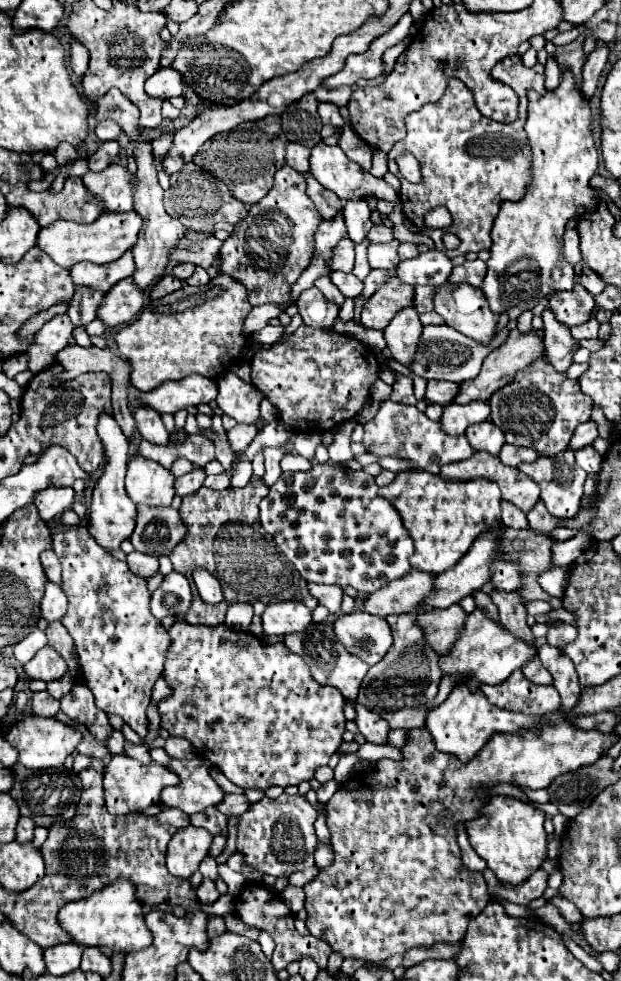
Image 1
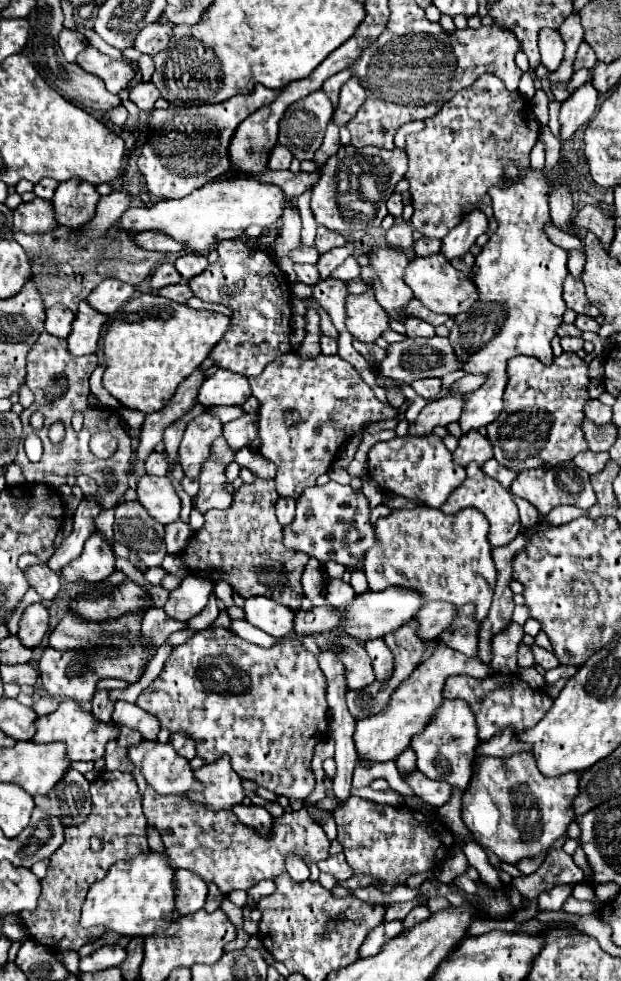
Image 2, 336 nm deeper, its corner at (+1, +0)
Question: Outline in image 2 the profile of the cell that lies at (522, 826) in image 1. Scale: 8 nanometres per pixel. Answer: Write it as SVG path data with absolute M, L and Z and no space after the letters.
M519 752L511 758L475 756L473 778L467 790L463 792L461 818L475 836L475 840L483 848L495 852L501 862L517 864L523 858L535 858L543 850L549 850L553 842L561 838L567 826L575 820L575 814L571 814L571 798L579 794L579 774L581 772L571 772L557 778L547 778L539 774L539 768L535 766L535 758L531 758L531 752Z

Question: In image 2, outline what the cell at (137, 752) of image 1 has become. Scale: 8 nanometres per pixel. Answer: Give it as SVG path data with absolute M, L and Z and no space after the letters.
M121 728L121 734L117 738L117 744L123 746L123 748L129 748L129 746L137 746L139 742L143 740L143 736L137 732L137 730L131 730L131 728Z

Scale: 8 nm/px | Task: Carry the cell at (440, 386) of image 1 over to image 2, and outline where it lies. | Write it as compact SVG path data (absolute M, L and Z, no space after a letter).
M425 378L425 380L415 380L413 384L413 390L425 398L425 400L433 400L439 396L441 392L441 380L439 378Z

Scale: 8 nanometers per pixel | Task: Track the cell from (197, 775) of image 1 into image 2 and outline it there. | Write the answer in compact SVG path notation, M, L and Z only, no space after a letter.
M227 756L195 770L195 776L205 786L203 804L211 810L233 808L235 804L241 804L245 798L241 778L231 768L231 762Z

